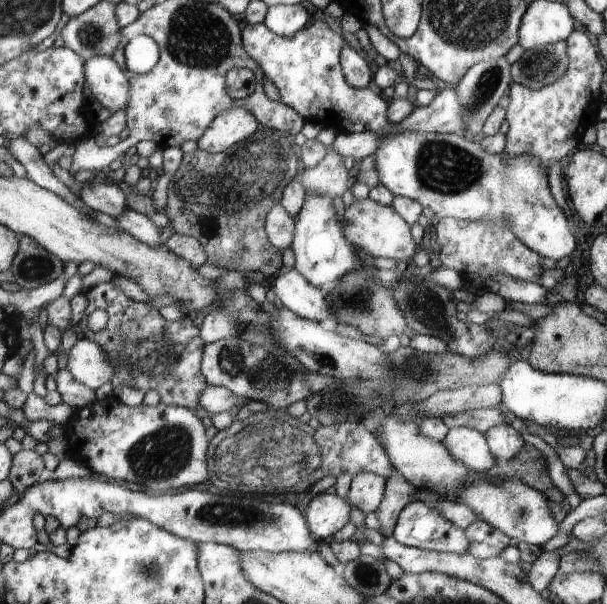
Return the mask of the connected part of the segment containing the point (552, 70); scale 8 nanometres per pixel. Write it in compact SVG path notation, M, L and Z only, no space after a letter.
M565 41L524 51L524 55L512 63L512 82L532 90L544 89L566 73L568 63Z

